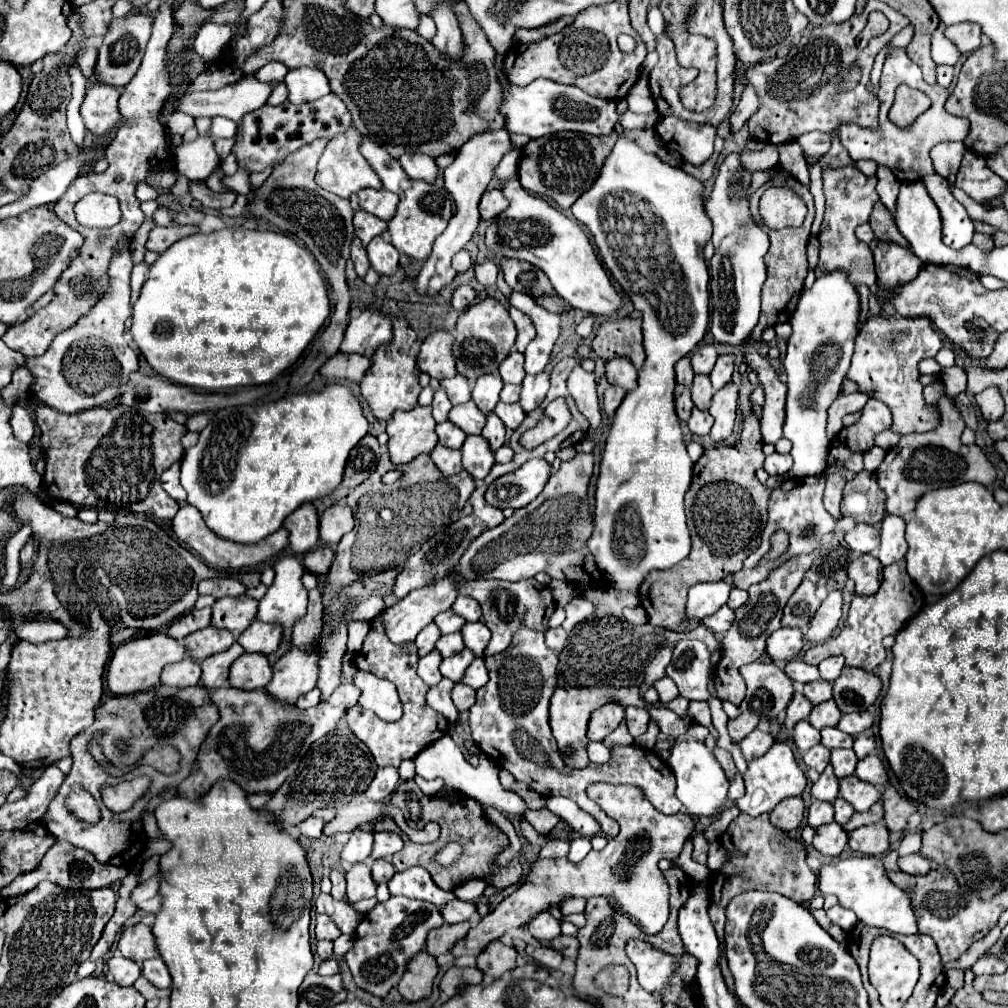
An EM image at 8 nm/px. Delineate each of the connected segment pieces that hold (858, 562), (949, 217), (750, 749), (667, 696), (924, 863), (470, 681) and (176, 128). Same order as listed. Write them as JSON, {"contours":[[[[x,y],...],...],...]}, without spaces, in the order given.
{"contours":[[[[864,553],[848,565],[848,577],[856,583],[856,595],[872,595],[882,583],[882,563],[872,553]]],[[[928,175],[928,179],[924,179],[922,183],[926,185],[936,207],[940,209],[942,227],[944,227],[944,243],[956,251],[970,245],[974,235],[972,219],[968,217],[966,209],[954,199],[948,181],[940,175]]],[[[754,729],[752,733],[748,733],[748,735],[740,741],[740,749],[742,749],[744,761],[762,757],[772,745],[774,745],[774,737],[772,737],[770,733],[760,731],[760,729]]],[[[668,677],[656,681],[656,683],[654,683],[654,689],[658,691],[662,703],[668,703],[668,701],[672,701],[672,699],[678,697],[678,687],[676,687],[676,683],[672,683]]],[[[906,855],[898,859],[898,867],[900,871],[910,875],[926,875],[930,871],[930,861],[924,859],[922,855]]],[[[476,657],[476,659],[470,663],[468,671],[464,673],[462,683],[468,685],[468,687],[472,687],[472,689],[480,689],[480,687],[484,687],[484,685],[488,683],[488,671],[486,671],[486,667],[484,667],[484,659],[482,659],[482,657]]],[[[172,111],[172,113],[162,113],[160,115],[160,121],[164,123],[164,125],[168,125],[170,127],[170,131],[172,133],[176,133],[176,135],[184,135],[188,129],[192,129],[194,127],[194,117],[192,115],[186,115],[186,113],[180,113],[180,111]]]]}

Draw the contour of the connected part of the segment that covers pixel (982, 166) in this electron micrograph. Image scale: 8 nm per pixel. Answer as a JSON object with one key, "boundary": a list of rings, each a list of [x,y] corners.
{"boundary":[[[966,151],[954,185],[966,191],[978,203],[984,203],[986,199],[992,199],[1006,189],[1006,183],[992,169],[988,169],[986,159],[972,151]]]}

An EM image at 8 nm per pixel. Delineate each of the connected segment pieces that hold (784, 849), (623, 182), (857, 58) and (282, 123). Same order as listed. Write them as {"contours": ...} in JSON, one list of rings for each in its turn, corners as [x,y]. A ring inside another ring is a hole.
{"contours":[[[[740,813],[726,829],[726,833],[720,837],[722,845],[730,853],[730,863],[724,865],[718,871],[718,879],[722,881],[718,887],[712,887],[710,907],[708,915],[710,921],[724,943],[724,909],[728,901],[748,889],[762,889],[762,891],[776,891],[800,905],[806,905],[814,893],[816,893],[816,875],[806,865],[806,849],[800,841],[790,839],[786,833],[780,833],[778,827],[774,827],[768,819],[768,815],[750,817]]],[[[616,127],[618,131],[618,141],[614,145],[614,149],[610,151],[596,183],[584,191],[584,195],[580,195],[580,199],[576,199],[576,203],[570,207],[572,215],[584,223],[588,227],[588,231],[592,233],[594,241],[596,241],[596,247],[608,267],[608,271],[614,275],[614,279],[622,285],[622,289],[630,295],[634,307],[638,311],[644,313],[642,317],[642,329],[644,329],[644,349],[646,349],[646,363],[644,367],[640,369],[638,373],[638,387],[634,391],[630,391],[622,405],[618,407],[616,415],[614,415],[614,421],[612,421],[612,427],[610,427],[610,433],[608,433],[608,439],[606,439],[606,445],[604,445],[604,453],[602,453],[602,461],[600,461],[600,473],[598,473],[598,479],[596,479],[596,493],[594,493],[594,529],[592,529],[592,535],[588,537],[588,543],[586,547],[590,549],[590,553],[594,555],[596,559],[596,565],[598,569],[604,573],[604,577],[608,579],[610,587],[612,589],[626,589],[626,591],[636,591],[640,587],[640,583],[646,579],[646,575],[654,569],[670,569],[674,567],[676,563],[680,563],[682,559],[688,557],[690,553],[690,531],[688,531],[688,525],[686,525],[686,513],[684,513],[684,493],[688,491],[690,487],[690,481],[692,481],[692,459],[688,457],[688,451],[686,451],[686,445],[684,445],[684,439],[682,439],[682,429],[680,429],[680,421],[678,421],[678,415],[674,411],[674,387],[676,387],[676,379],[674,379],[674,363],[686,355],[692,353],[692,349],[704,339],[706,335],[706,329],[708,329],[708,315],[710,315],[710,293],[708,293],[708,267],[706,267],[706,261],[704,261],[704,245],[710,241],[710,235],[712,235],[712,221],[708,219],[706,211],[704,211],[704,183],[694,179],[692,175],[684,173],[680,167],[672,167],[664,161],[660,161],[654,153],[648,153],[644,151],[636,139],[628,139],[624,135],[624,129],[622,127]]],[[[868,1],[860,15],[852,15],[840,25],[816,27],[810,33],[802,35],[800,41],[784,57],[776,57],[766,63],[758,63],[748,71],[748,81],[756,87],[760,97],[760,109],[748,121],[750,135],[764,143],[786,143],[798,139],[802,133],[824,131],[832,133],[842,123],[858,123],[860,127],[878,127],[878,99],[866,91],[870,71],[874,65],[876,53],[888,45],[888,41],[908,25],[908,19],[888,7],[882,1]],[[870,11],[882,11],[890,27],[880,37],[874,37],[864,49],[856,47],[856,37],[864,29]],[[850,63],[860,63],[862,81],[856,89],[836,95],[836,83],[848,73]]],[[[334,93],[304,105],[292,105],[288,101],[276,107],[264,105],[242,117],[244,139],[232,147],[232,153],[238,157],[238,165],[242,169],[250,173],[264,171],[266,167],[274,167],[276,163],[282,163],[288,153],[300,149],[302,145],[308,145],[318,137],[332,139],[334,135],[344,133],[350,125],[352,125],[350,113],[342,103],[342,99],[336,97]]]]}

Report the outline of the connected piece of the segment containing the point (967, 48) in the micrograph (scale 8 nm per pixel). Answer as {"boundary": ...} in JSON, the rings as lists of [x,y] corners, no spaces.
{"boundary":[[[974,23],[950,25],[944,31],[944,37],[950,39],[960,53],[970,53],[980,47],[980,27]]]}

